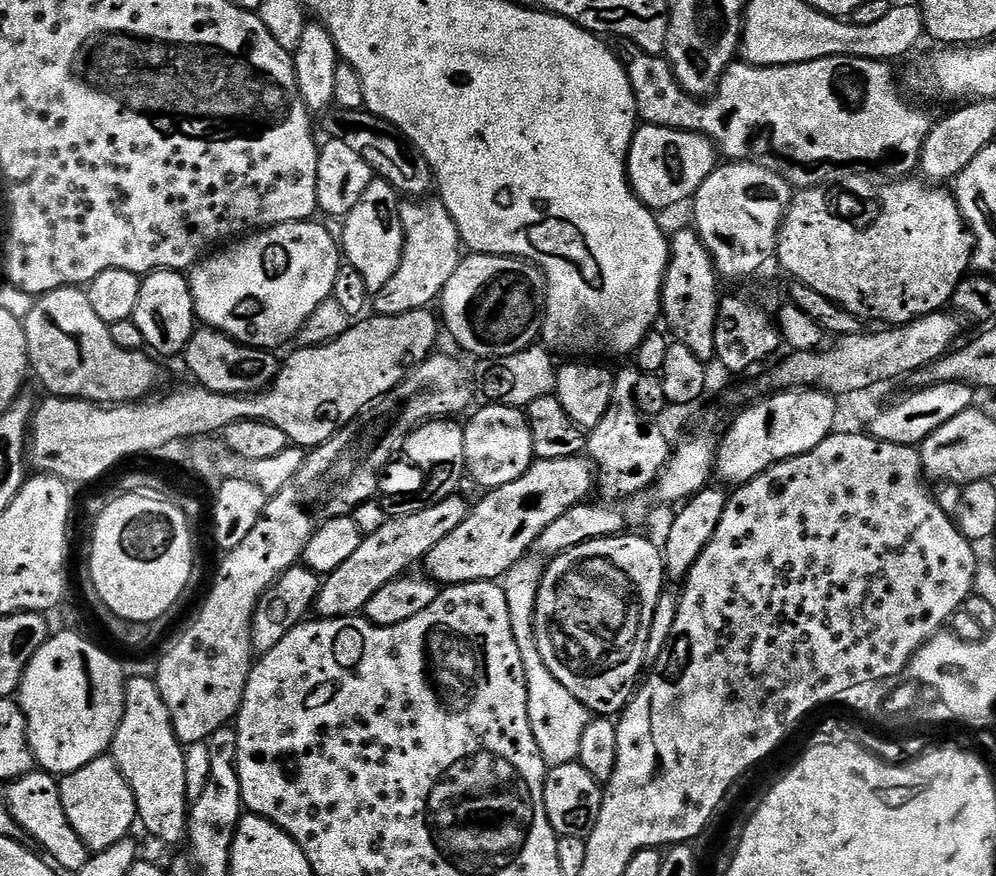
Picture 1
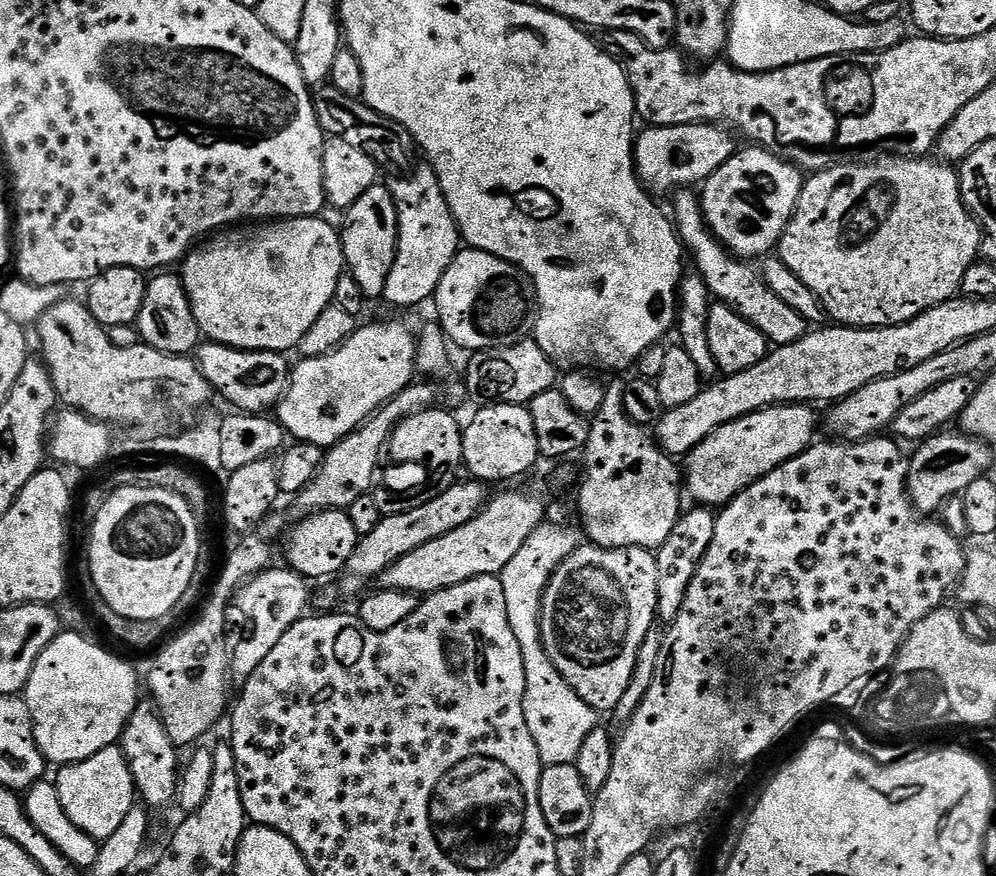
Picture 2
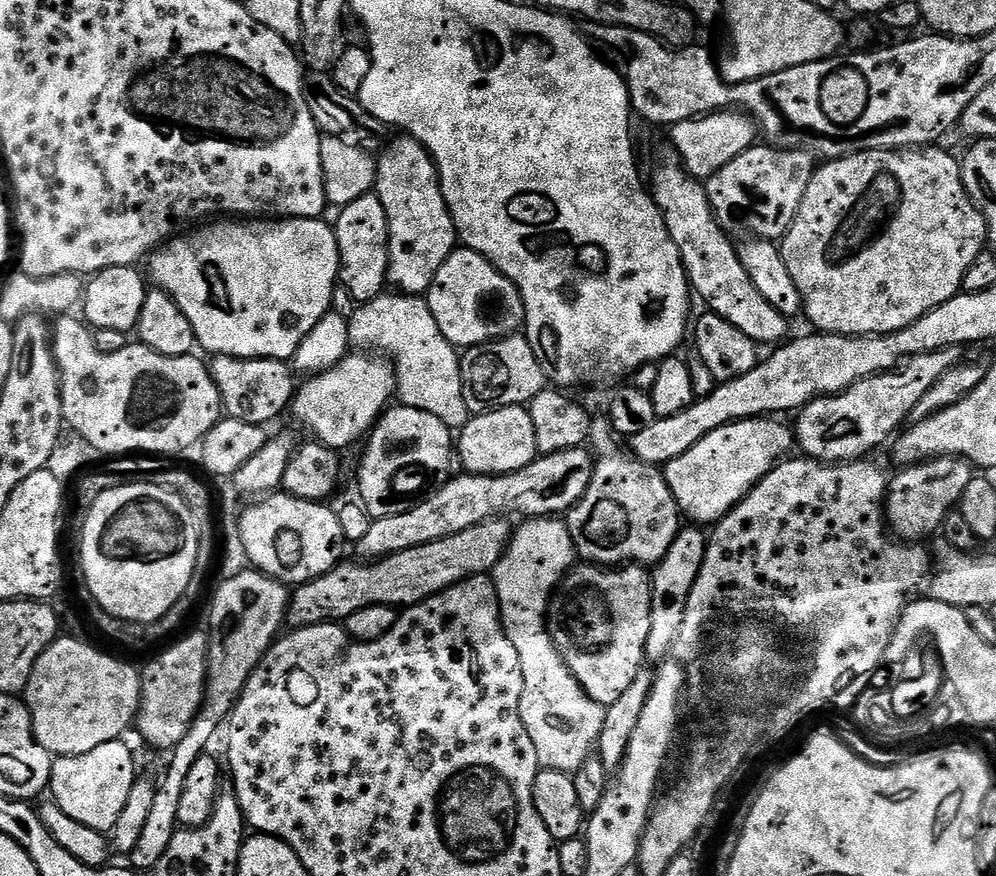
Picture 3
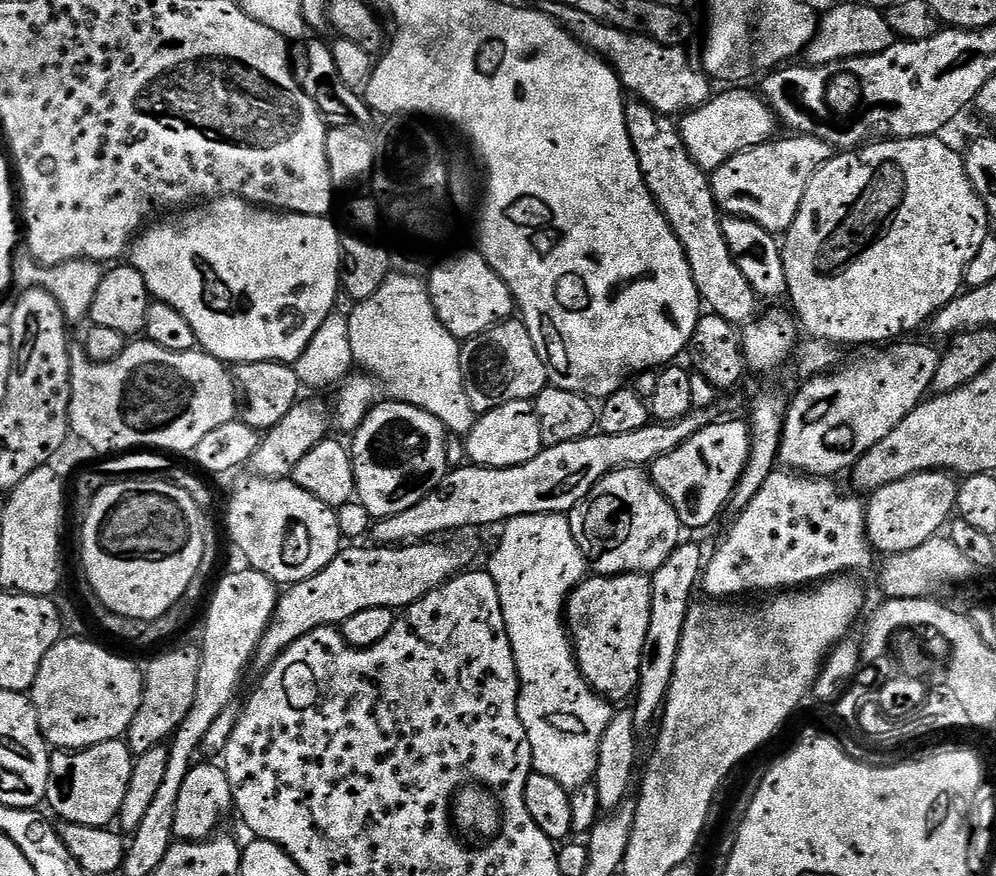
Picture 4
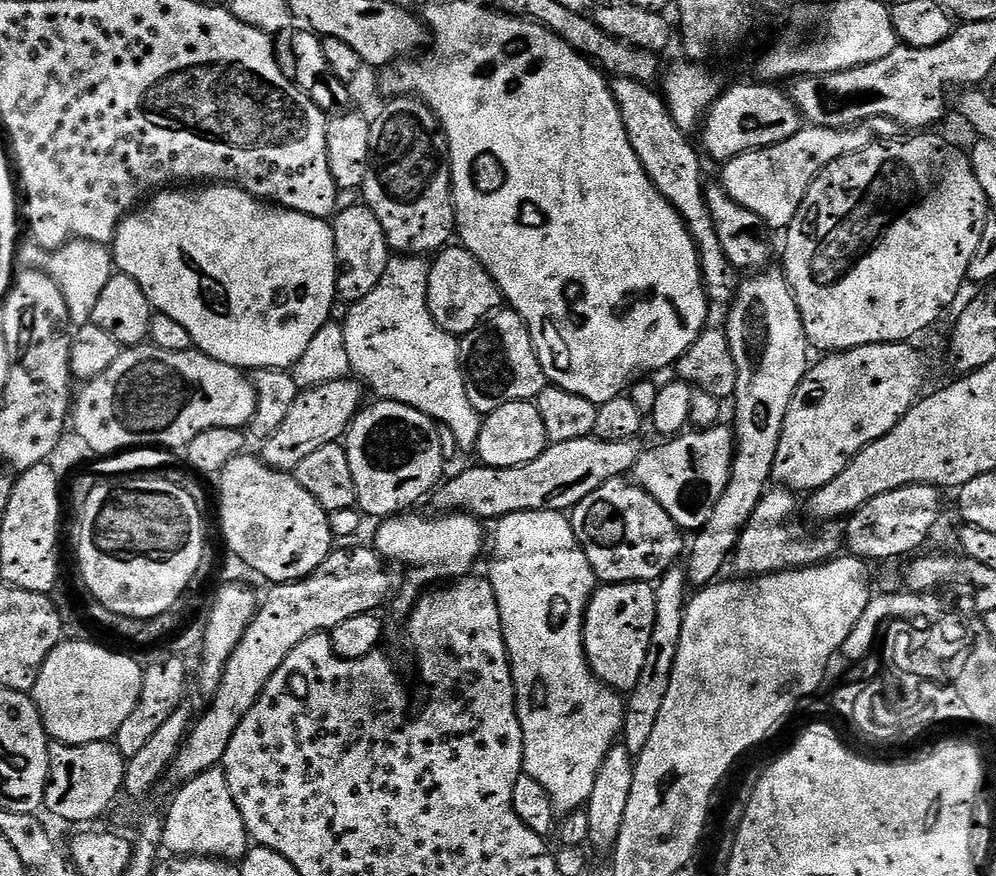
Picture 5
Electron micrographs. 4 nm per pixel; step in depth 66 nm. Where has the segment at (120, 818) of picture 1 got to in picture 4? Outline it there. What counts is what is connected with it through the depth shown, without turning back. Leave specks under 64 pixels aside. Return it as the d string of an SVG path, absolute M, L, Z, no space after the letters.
M123 739L95 744L79 750L56 750L50 755L47 807L52 807L69 824L108 828L119 817L134 757Z

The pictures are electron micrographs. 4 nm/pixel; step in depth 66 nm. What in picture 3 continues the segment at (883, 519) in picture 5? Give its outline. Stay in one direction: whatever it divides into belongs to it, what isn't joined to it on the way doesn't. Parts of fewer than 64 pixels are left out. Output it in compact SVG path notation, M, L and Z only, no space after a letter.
M934 456L920 464L901 467L899 471L888 485L886 519L889 529L908 542L923 541L923 536L930 535L935 528L937 531L974 479L974 465L962 456Z

